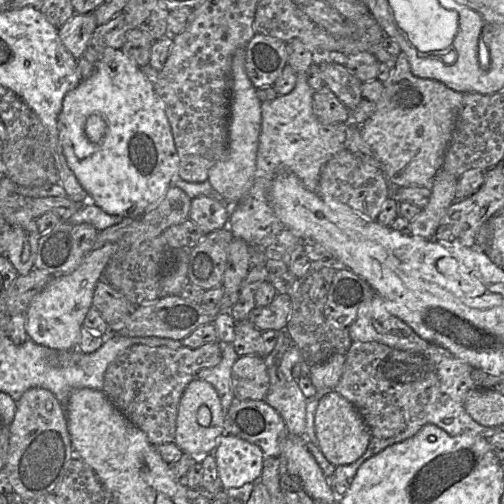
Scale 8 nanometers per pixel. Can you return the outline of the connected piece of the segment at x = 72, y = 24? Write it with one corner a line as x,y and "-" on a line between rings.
92,13
74,14
59,29
59,36
63,45
76,59
79,59
97,26
95,16

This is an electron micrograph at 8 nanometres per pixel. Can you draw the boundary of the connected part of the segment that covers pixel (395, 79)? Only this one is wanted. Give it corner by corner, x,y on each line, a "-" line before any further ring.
403,51
395,56
392,73
382,83
383,92
374,113
360,126
361,136
381,162
381,170
390,184
399,187
432,187
434,177
442,169
455,122
462,107
463,93
450,89
437,80
415,76

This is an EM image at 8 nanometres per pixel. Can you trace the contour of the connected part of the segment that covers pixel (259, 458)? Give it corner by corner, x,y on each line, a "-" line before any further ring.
222,435
213,456
224,490
259,482
265,457
255,444
233,435

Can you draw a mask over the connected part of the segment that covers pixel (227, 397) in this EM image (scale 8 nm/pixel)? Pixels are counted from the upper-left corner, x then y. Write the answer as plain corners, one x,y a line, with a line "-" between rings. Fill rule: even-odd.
222,343
222,359
220,363
212,368
201,369
197,378
205,380
216,390
226,416
230,408
234,394
231,385
231,370
239,358
232,343

